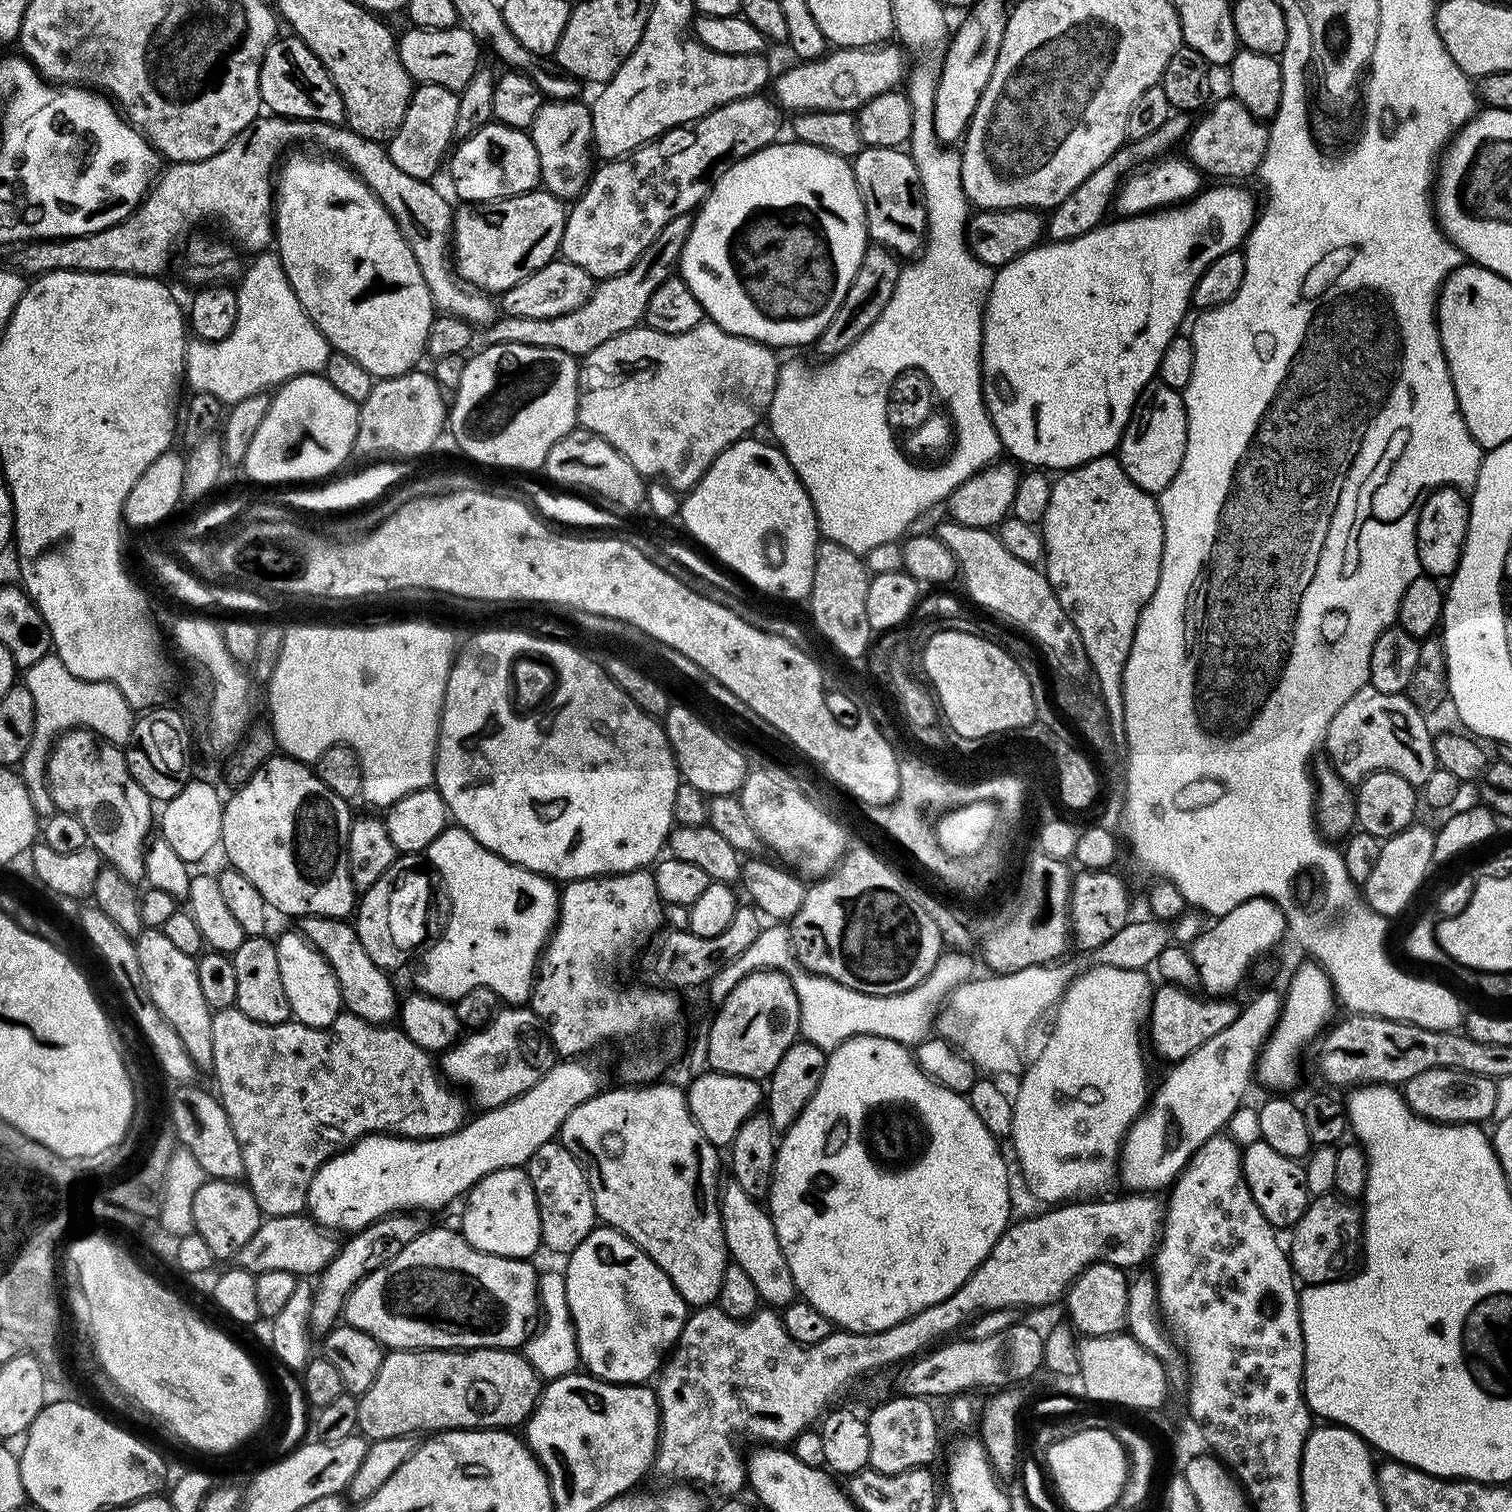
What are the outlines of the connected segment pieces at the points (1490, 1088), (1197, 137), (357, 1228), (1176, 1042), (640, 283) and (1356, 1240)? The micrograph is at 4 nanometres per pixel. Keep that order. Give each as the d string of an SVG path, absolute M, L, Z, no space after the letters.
M1453 1068L1422 1070L1402 1086L1404 1101L1417 1116L1438 1124L1476 1124L1488 1120L1496 1101L1496 1081L1478 1074L1466 1074Z
M1225 96L1225 100L1217 99L1199 117L1201 120L1197 124L1195 121L1191 125L1186 137L1186 156L1201 173L1208 175L1209 172L1212 176L1221 176L1224 179L1221 181L1224 182L1244 182L1247 176L1255 177L1259 173L1260 163L1268 145L1269 125L1257 120L1235 96Z
M580 1058L561 1059L553 1064L537 1084L530 1086L526 1094L476 1114L480 1116L473 1115L463 1128L448 1136L439 1136L433 1140L405 1140L403 1136L373 1134L364 1136L355 1144L349 1144L344 1151L331 1156L314 1174L308 1187L307 1211L323 1228L337 1233L359 1234L377 1220L391 1217L392 1210L404 1212L407 1208L440 1208L450 1203L455 1196L463 1197L471 1192L479 1180L494 1170L527 1165L538 1146L557 1139L562 1122L566 1122L570 1110L601 1091L599 1070L584 1062Z
M1161 983L1153 991L1150 1011L1146 1016L1146 1026L1152 1030L1152 1044L1156 1052L1167 1062L1175 1062L1194 1054L1202 1042L1210 1042L1214 1034L1226 1030L1234 1022L1238 1004L1232 998L1209 998L1207 995L1195 996L1195 991L1182 988L1179 984Z
M691 215L679 216L666 222L662 234L650 242L648 249L636 259L634 266L624 272L608 276L593 287L590 298L570 314L558 318L514 318L501 315L491 324L481 327L473 335L472 348L479 350L495 344L517 344L538 346L546 350L562 350L568 356L583 358L589 356L602 342L610 342L618 334L637 327L646 314L646 306L654 290L662 286L677 271L680 255L686 246L686 238L692 229Z
M1340 1194L1317 1195L1315 1198L1309 1199L1308 1208L1302 1214L1302 1218L1298 1218L1298 1222L1293 1224L1290 1229L1292 1235L1292 1245L1287 1245L1286 1251L1288 1259L1292 1262L1292 1271L1297 1281L1303 1282L1305 1285L1327 1284L1339 1277L1340 1272L1348 1264L1348 1248L1352 1252L1361 1251L1362 1248L1362 1212L1359 1207L1356 1208L1355 1203L1349 1202Z

